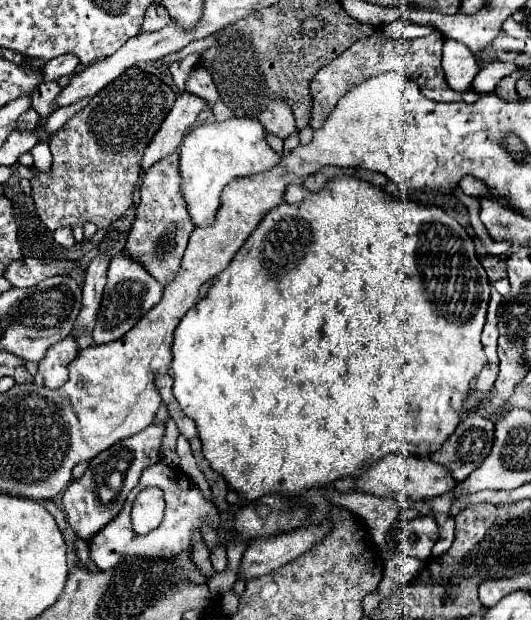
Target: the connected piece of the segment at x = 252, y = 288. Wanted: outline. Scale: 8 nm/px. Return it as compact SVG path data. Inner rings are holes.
M335 178L329 180L325 184L325 188L317 194L309 194L307 200L303 200L301 204L281 204L277 208L273 208L257 226L257 230L247 238L247 242L241 246L241 250L235 254L233 262L215 278L213 286L209 288L207 296L203 300L199 300L179 322L177 330L175 330L175 340L173 340L173 362L171 362L171 370L173 370L173 396L177 398L177 402L181 404L181 410L185 412L185 416L189 416L195 424L197 424L197 432L201 438L201 446L203 446L203 456L207 458L207 462L211 464L211 468L215 472L219 472L227 484L241 496L245 496L249 502L255 502L261 496L267 494L279 494L279 496L287 496L287 498L295 498L297 494L301 494L303 490L311 490L311 488L323 488L327 484L333 484L339 478L359 478L361 474L365 474L365 470L369 468L369 464L379 462L383 456L391 454L391 452L403 452L409 456L429 456L433 452L437 452L441 448L441 444L455 432L457 424L463 420L465 416L465 396L469 396L471 390L471 382L477 378L477 374L481 372L481 368L487 364L483 346L481 346L481 332L483 332L483 324L485 324L485 314L487 314L487 302L489 302L489 282L487 282L487 274L475 254L475 246L473 240L469 238L469 234L465 232L465 228L451 218L443 208L437 206L423 206L423 204L409 204L403 202L401 198L393 198L389 194L385 194L381 188L375 188L363 180L357 178Z

